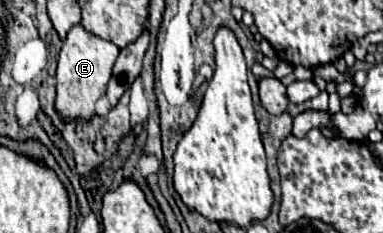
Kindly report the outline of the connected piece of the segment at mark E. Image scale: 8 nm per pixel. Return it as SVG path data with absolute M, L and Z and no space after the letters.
M81 24L73 26L67 34L59 60L57 60L57 74L55 74L55 110L63 122L71 120L91 120L95 116L95 102L105 96L107 82L111 78L113 64L117 60L119 48L113 42L97 38L83 30Z

